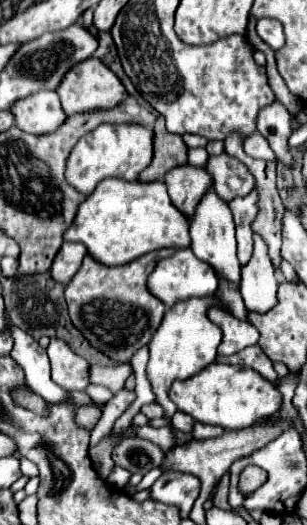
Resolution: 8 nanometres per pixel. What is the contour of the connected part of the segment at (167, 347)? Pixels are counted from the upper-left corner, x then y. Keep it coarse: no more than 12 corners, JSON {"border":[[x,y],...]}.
{"border":[[214,295],[176,303],[148,345],[148,381],[168,419],[172,383],[216,357]]}

